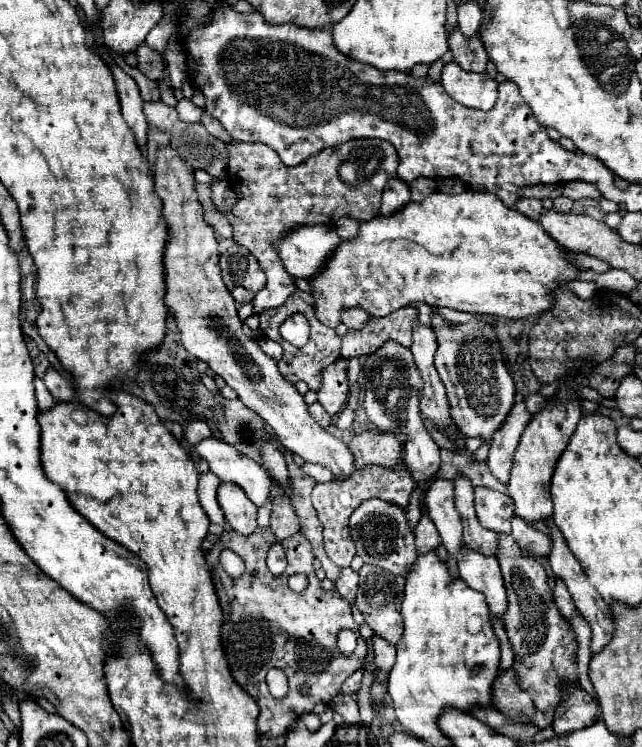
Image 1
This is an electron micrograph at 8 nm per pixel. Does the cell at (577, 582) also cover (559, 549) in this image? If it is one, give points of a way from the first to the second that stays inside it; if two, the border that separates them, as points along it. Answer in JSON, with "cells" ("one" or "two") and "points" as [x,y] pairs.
{"cells":"one","points":[[572,575]]}

